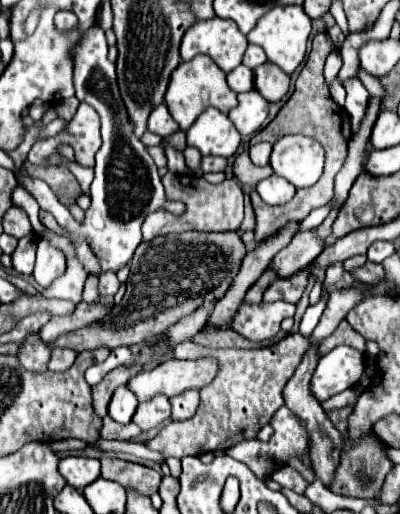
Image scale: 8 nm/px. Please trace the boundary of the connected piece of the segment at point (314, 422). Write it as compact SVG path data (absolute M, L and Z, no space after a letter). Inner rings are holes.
M313 342L311 348L307 348L307 352L303 354L301 364L297 366L293 378L287 382L287 386L283 390L283 398L285 398L285 406L289 406L293 412L297 412L299 418L303 418L307 422L309 438L311 438L311 450L309 450L311 466L313 466L317 478L323 482L323 486L329 488L333 484L333 474L337 470L339 456L341 456L341 450L343 450L343 438L341 438L341 432L331 424L329 416L325 414L325 410L321 408L321 404L317 404L317 400L311 396L311 390L309 390L311 374L313 374L313 368L317 366L317 360L319 360L319 356L317 356L317 344L319 342Z

